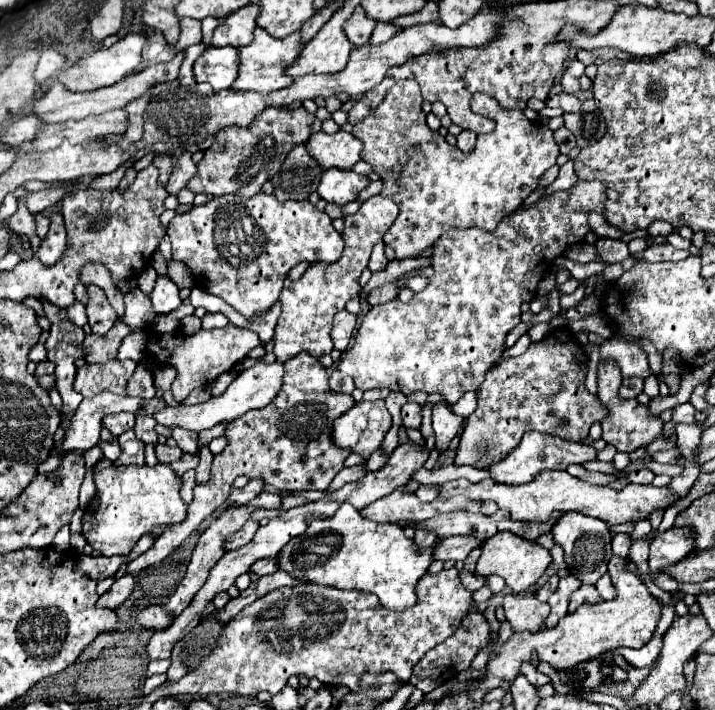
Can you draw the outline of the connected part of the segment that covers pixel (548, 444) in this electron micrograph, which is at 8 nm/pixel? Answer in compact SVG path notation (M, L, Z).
M527 432L519 446L507 454L501 462L493 464L487 468L487 472L491 474L493 480L503 482L503 484L523 484L529 482L537 472L543 470L565 470L569 464L585 464L591 460L597 460L597 450L589 444L573 444L567 440L561 440L557 436L551 434L539 434L539 432Z

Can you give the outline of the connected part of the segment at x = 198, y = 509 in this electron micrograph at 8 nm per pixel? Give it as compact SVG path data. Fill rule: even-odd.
M299 352L295 358L287 360L285 380L273 402L261 410L249 410L243 414L243 418L227 422L227 446L213 458L209 482L195 486L195 500L187 510L187 518L179 524L171 524L171 530L163 532L145 554L127 564L127 572L139 574L143 568L161 562L177 546L181 546L183 540L197 530L207 516L223 506L237 476L247 476L249 480L261 478L265 484L273 484L279 490L325 490L335 474L343 468L345 458L351 454L349 450L333 444L331 432L333 422L353 404L355 400L351 394L333 392L329 388L327 368L323 368L315 356Z

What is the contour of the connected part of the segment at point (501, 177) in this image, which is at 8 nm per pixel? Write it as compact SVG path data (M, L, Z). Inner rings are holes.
M399 80L393 88L389 88L385 100L365 120L353 126L353 134L359 136L359 140L363 142L361 160L369 162L373 170L381 176L383 180L381 194L391 196L401 208L397 220L383 236L385 244L395 250L395 256L399 260L415 258L425 248L433 246L433 242L449 226L457 228L475 226L483 230L495 230L495 226L507 214L517 210L523 204L523 200L537 188L543 172L549 170L559 156L559 146L553 140L553 130L549 126L529 120L521 110L499 108L499 104L495 104L495 98L491 96L479 98L477 112L493 118L497 128L491 134L479 134L477 146L471 154L461 154L459 148L449 146L439 132L433 132L427 126L421 102L423 98L419 92L419 84L415 80Z

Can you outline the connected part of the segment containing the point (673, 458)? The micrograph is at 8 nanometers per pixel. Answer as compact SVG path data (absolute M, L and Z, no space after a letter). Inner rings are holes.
M675 447L672 450L658 451L654 453L652 455L652 459L660 463L675 464L675 462L677 461L677 456L679 456L679 454L679 449Z

